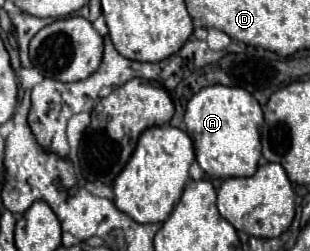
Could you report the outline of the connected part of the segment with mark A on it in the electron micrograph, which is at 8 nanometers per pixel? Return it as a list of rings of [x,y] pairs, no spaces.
[[[210,85],[200,89],[186,105],[184,123],[194,141],[196,161],[210,177],[250,177],[260,161],[260,125],[264,113],[260,103],[242,87]]]

